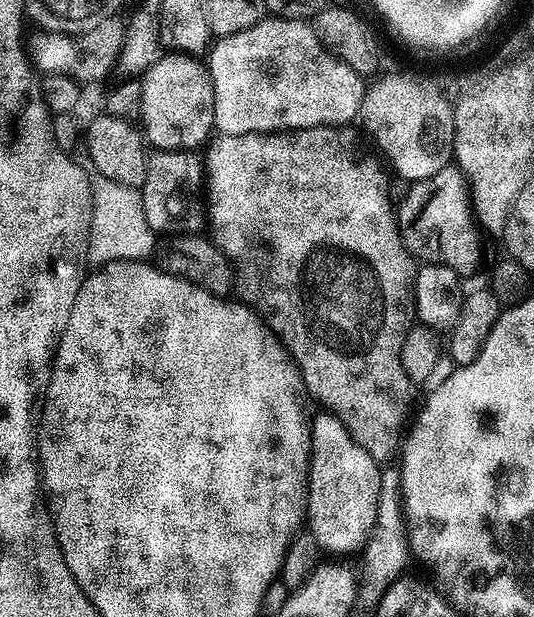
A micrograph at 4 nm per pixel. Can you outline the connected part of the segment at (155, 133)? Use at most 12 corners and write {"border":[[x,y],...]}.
{"border":[[188,56],[147,69],[146,140],[187,153],[212,136],[216,95]]}

